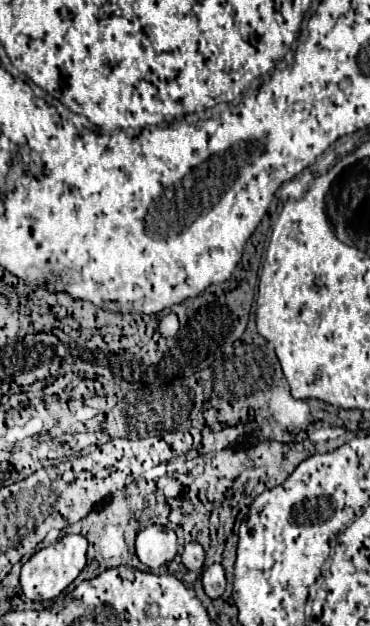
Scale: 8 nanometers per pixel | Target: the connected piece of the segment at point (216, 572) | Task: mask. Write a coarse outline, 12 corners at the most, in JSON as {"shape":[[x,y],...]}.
{"shape":[[212,564],[202,572],[208,598],[216,600],[226,588],[224,568]]}

